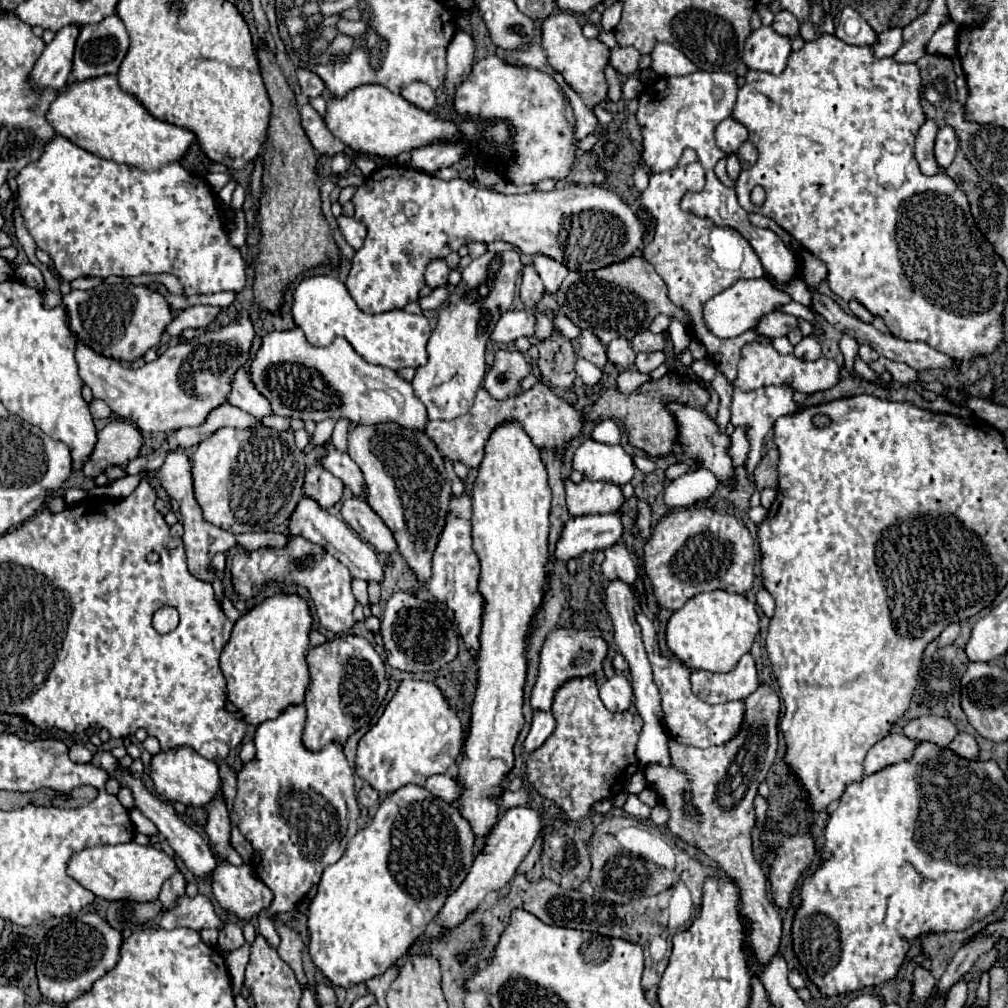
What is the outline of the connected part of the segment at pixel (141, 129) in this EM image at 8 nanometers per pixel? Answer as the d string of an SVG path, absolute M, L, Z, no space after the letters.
M116 76L74 82L50 104L46 118L60 136L72 140L80 148L144 172L158 172L162 166L182 160L196 140L192 130L154 118L136 96L122 92Z

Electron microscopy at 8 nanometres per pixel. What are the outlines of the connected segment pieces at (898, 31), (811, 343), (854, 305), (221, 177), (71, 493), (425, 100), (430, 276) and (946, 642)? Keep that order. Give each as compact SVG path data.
M890 28L878 34L878 42L872 44L872 52L876 58L894 56L894 52L902 46L902 28Z
M814 334L802 338L802 340L794 346L794 356L800 358L800 360L818 360L818 358L820 358L818 338L816 338Z
M850 300L850 310L852 310L852 314L858 316L862 322L872 322L872 320L874 320L874 316L872 316L858 300Z
M212 172L212 174L206 174L206 182L212 186L214 192L220 192L230 180L230 174L218 174L218 172Z
M70 488L64 494L66 507L72 507L74 504L82 502L86 497L87 493L83 489Z
M412 82L402 90L402 96L422 110L432 110L436 106L436 94L426 82Z
M434 260L434 262L428 264L424 278L426 278L426 284L434 290L434 288L440 288L440 286L448 284L448 274L450 274L450 270L448 270L446 262L444 260Z
M954 622L954 624L950 624L942 634L940 634L940 638L938 638L938 648L944 648L944 646L950 646L954 640L956 640L956 636L958 636L958 632L960 632L960 624L958 622Z

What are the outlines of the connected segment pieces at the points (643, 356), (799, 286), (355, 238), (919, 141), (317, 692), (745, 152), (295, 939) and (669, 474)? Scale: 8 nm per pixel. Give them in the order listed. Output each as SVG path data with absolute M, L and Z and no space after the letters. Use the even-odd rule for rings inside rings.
M640 352L640 354L636 354L638 372L650 374L660 364L664 364L664 352Z
M802 278L794 280L794 282L788 284L788 286L784 286L784 284L776 284L776 288L782 288L784 292L788 292L788 294L792 296L794 302L800 302L800 304L812 308L812 294L810 294L810 290L808 290L808 286L804 284Z
M340 216L340 218L338 218L338 226L340 226L340 232L344 234L346 242L348 242L354 250L360 250L362 244L364 244L364 238L366 238L366 228L364 228L364 224L360 224L360 222L354 220L354 218Z
M926 120L924 126L920 128L918 136L916 136L916 152L914 152L914 158L920 166L920 170L926 174L926 176L934 176L940 172L940 166L936 164L936 158L934 158L934 140L936 140L936 132L938 132L938 126L934 124L934 120Z
M352 634L326 640L324 644L310 648L306 662L310 668L310 684L304 700L308 716L302 740L310 750L324 748L330 740L344 744L350 734L370 722L386 696L388 680L384 662L366 638ZM342 644L348 650L344 656L340 652Z
M752 142L742 144L742 148L738 150L738 160L740 160L740 164L742 164L744 170L748 170L748 168L754 166L754 162L758 160L758 152L756 152L756 148L754 148Z
M276 920L274 924L276 924L276 930L282 938L282 942L278 946L278 956L294 970L296 980L298 980L300 988L304 990L308 986L306 974L304 974L304 968L302 968L302 948L304 948L304 944L302 944L300 936L288 924L282 924L280 920Z
M686 462L681 463L681 464L674 464L666 470L666 473L665 473L666 479L669 481L672 481L672 480L678 478L679 476L687 473L688 470L690 470L692 468L698 469L699 467L696 465L690 466Z

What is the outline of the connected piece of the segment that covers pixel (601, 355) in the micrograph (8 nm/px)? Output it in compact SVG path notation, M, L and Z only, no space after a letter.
M580 330L580 336L576 340L570 340L570 342L574 346L576 356L582 356L582 358L590 360L592 364L596 364L598 368L604 368L604 364L606 364L604 344L590 330Z

